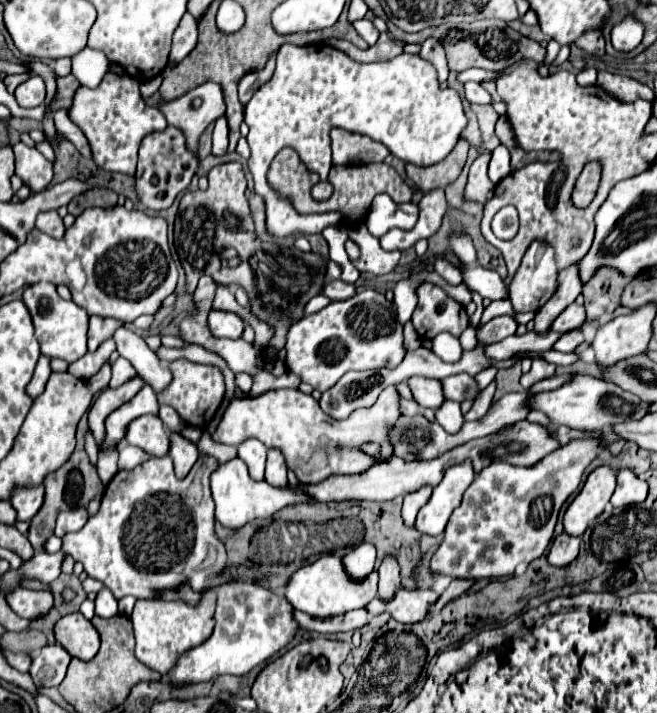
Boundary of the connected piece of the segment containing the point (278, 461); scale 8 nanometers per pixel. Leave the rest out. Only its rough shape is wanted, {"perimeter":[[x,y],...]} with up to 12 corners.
{"perimeter":[[268,448],[266,482],[286,486],[286,462],[278,448]]}

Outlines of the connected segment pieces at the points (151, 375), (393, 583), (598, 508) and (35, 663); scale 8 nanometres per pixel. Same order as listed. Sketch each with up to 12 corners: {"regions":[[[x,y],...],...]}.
{"regions":[[[128,326],[112,338],[118,354],[160,392],[170,384],[168,366]],[[384,556],[378,568],[378,596],[400,588],[400,566]],[[598,466],[564,514],[564,530],[580,536],[602,514],[616,470]],[[60,644],[44,646],[32,660],[38,688],[58,686],[72,656]]]}

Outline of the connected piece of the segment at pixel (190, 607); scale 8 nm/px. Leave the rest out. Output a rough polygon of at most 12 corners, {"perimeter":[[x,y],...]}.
{"perimeter":[[136,600],[136,658],[166,674],[212,634],[202,604]]}

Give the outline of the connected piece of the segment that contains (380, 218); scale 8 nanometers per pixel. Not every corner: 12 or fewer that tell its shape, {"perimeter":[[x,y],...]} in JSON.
{"perimeter":[[378,194],[366,226],[380,238],[390,228],[413,229],[417,204]]}

